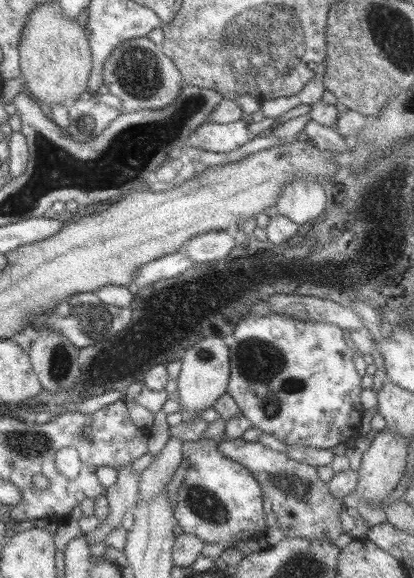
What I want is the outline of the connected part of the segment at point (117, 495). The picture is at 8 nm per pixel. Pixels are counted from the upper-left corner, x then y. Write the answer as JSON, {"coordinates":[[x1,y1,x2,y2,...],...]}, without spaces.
{"coordinates":[[124,465,124,467,120,467,115,471,116,481,106,487,106,491,104,491,108,505,108,516,102,520,95,530,83,535,89,545,104,543,107,533,120,525,122,515,130,512,134,503,138,500,139,474,132,471,130,465]]}

